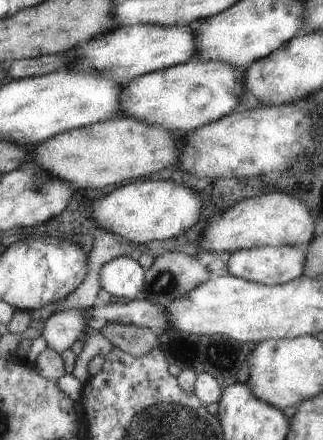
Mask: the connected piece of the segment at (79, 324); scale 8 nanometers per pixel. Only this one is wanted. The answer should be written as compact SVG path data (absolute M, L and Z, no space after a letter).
M72 308L50 314L43 323L40 335L47 348L59 354L68 349L78 334L85 331L86 310Z

